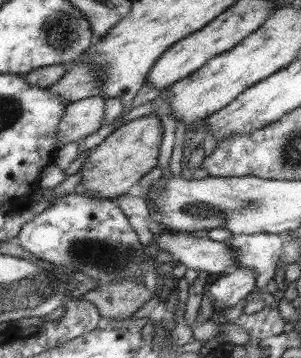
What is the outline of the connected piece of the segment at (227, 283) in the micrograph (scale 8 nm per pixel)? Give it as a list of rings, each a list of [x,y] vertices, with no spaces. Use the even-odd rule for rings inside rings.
[[[236,267],[225,276],[218,278],[210,284],[206,294],[210,303],[217,303],[222,307],[233,307],[240,299],[252,293],[255,288],[253,271]]]

